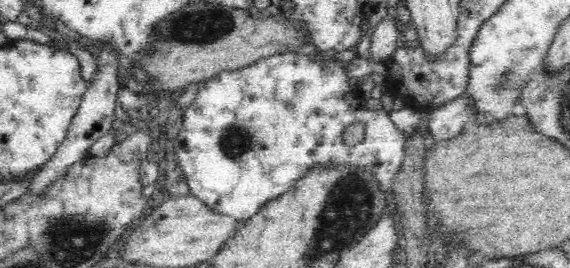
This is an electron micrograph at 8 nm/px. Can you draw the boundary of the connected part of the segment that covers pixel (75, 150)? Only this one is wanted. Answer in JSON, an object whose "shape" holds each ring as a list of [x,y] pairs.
{"shape":[[[100,40],[100,42],[87,42],[88,50],[96,60],[96,72],[86,87],[82,102],[70,121],[64,140],[58,144],[54,151],[54,156],[40,167],[36,172],[31,173],[32,178],[26,190],[27,196],[40,198],[46,194],[48,186],[56,179],[60,179],[67,174],[67,171],[78,162],[83,161],[89,154],[91,146],[101,137],[104,136],[111,128],[115,120],[114,109],[118,102],[118,94],[122,89],[120,86],[120,58],[122,53],[119,52],[113,40]]]}

